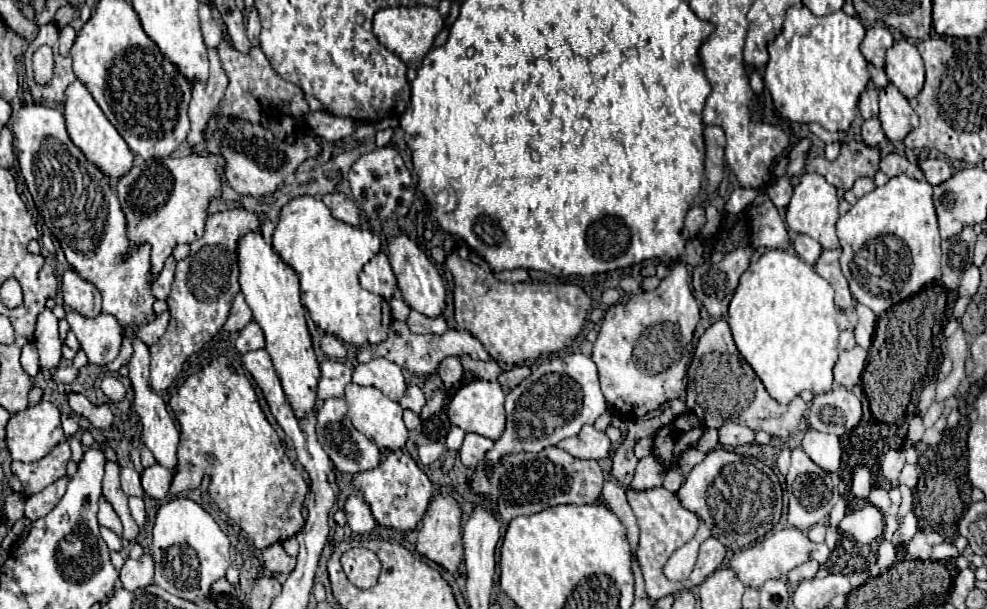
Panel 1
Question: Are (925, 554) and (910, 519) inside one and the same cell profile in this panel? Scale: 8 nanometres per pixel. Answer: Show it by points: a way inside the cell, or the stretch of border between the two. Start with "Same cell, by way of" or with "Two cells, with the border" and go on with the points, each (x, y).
Two cells, with the border (903, 546), (907, 544), (907, 542), (909, 542), (909, 540), (911, 540), (913, 536), (915, 536), (917, 530), (919, 530), (921, 527)

